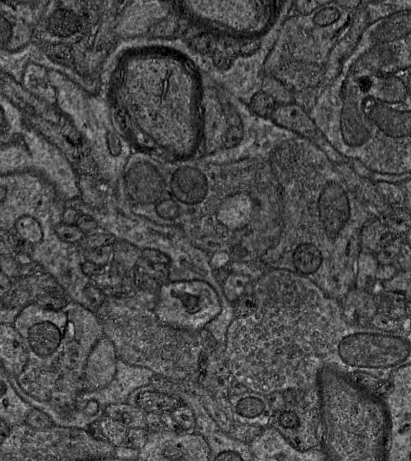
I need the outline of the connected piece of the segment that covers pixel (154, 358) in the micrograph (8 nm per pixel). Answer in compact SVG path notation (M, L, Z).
M143 289L127 297L105 296L96 311L104 336L112 341L117 358L125 363L148 368L172 382L195 382L201 356L218 343L205 328L189 331L161 323L155 313L157 300L157 292Z

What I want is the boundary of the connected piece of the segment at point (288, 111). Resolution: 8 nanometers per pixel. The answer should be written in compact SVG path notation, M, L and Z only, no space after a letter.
M296 103L277 104L271 119L279 126L293 130L299 136L312 139L317 127L306 111Z

